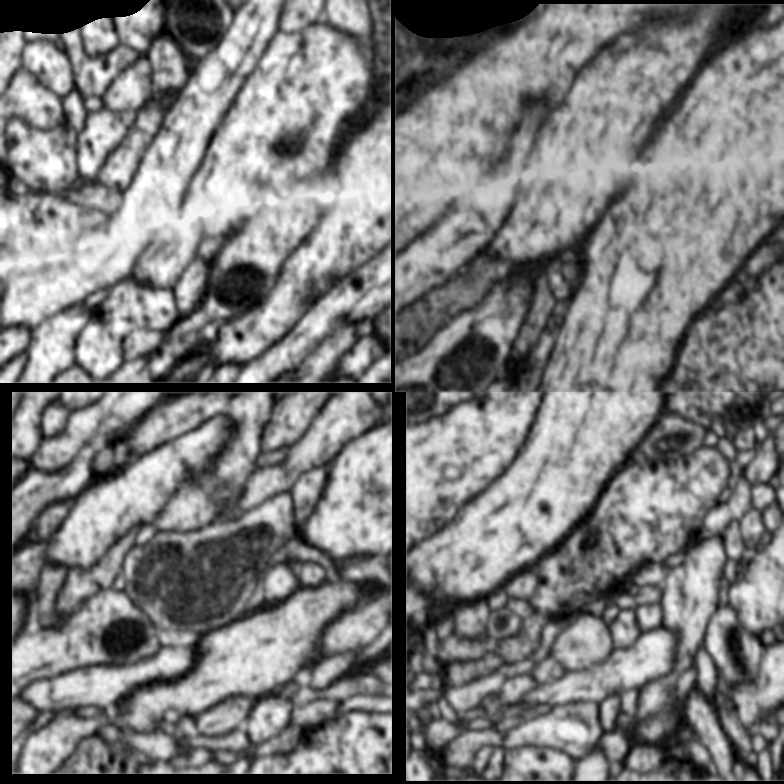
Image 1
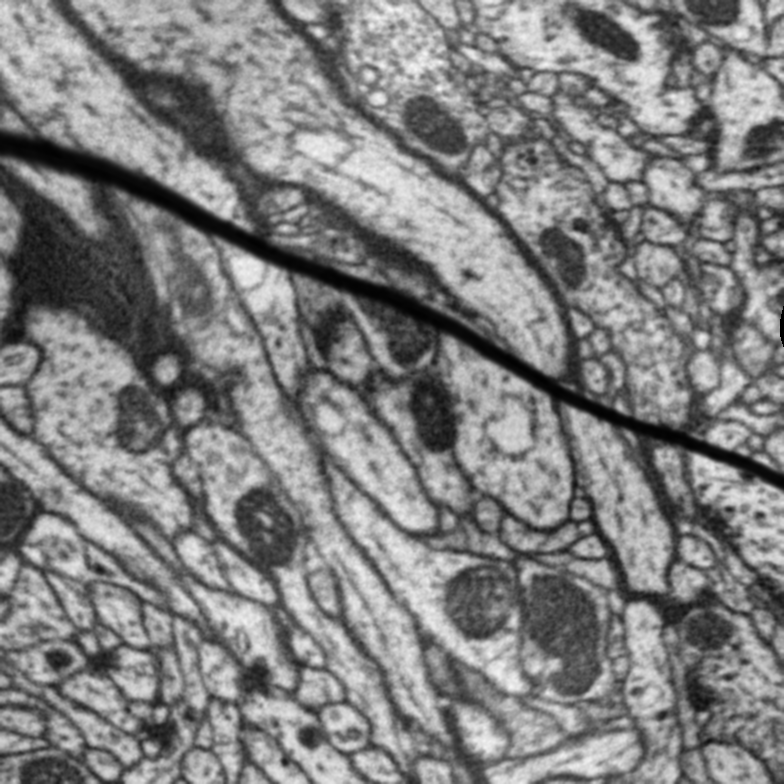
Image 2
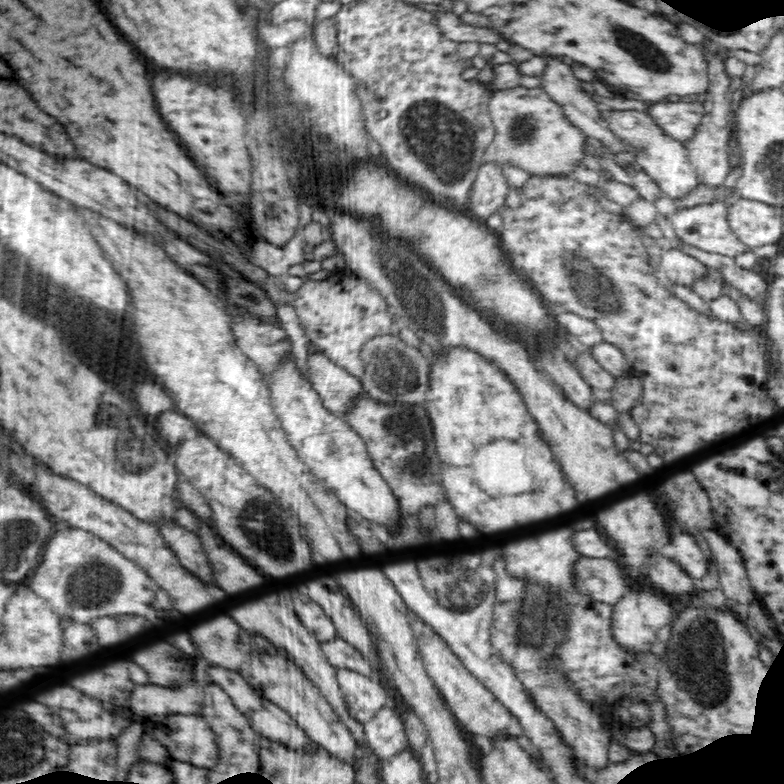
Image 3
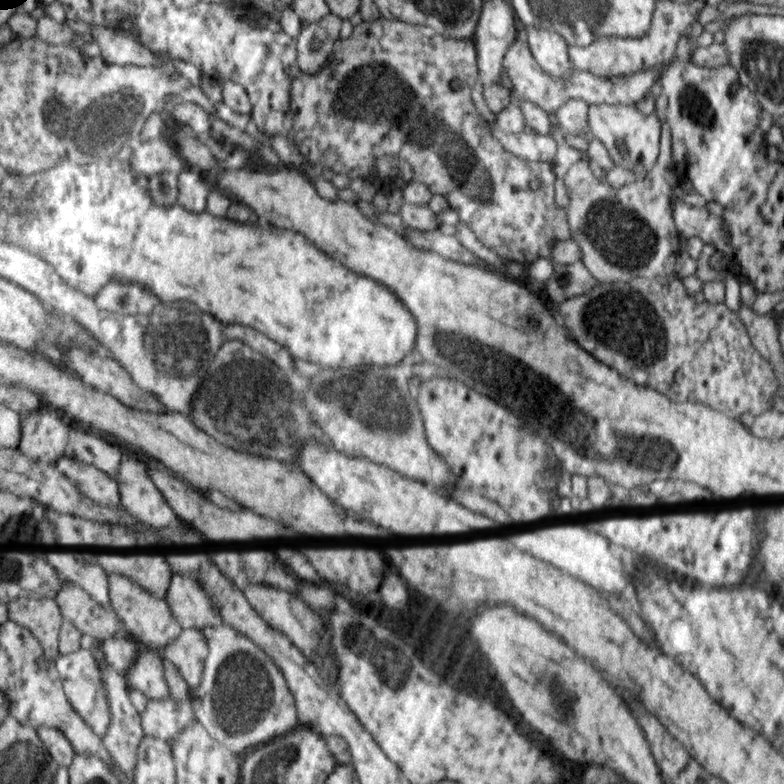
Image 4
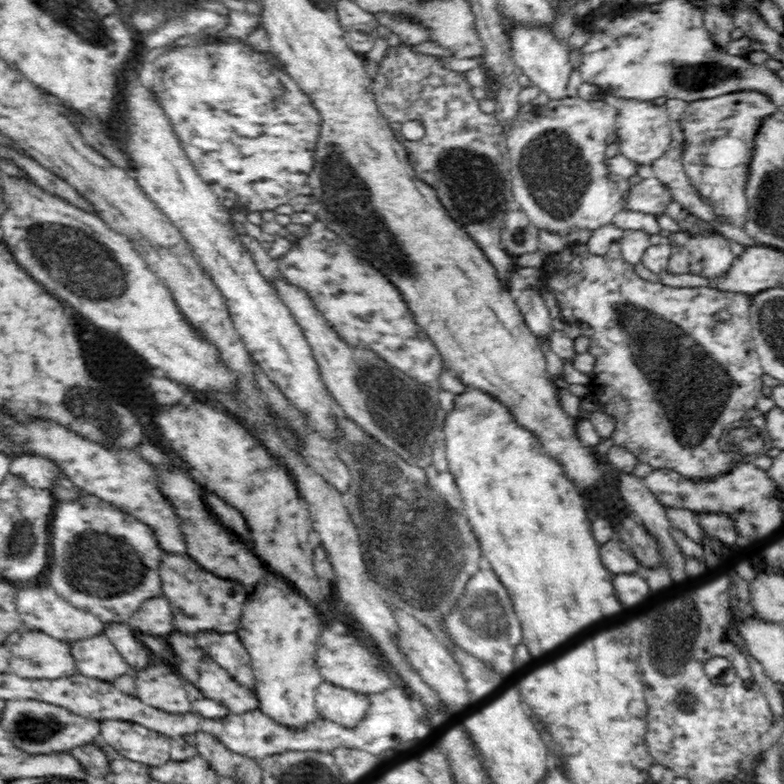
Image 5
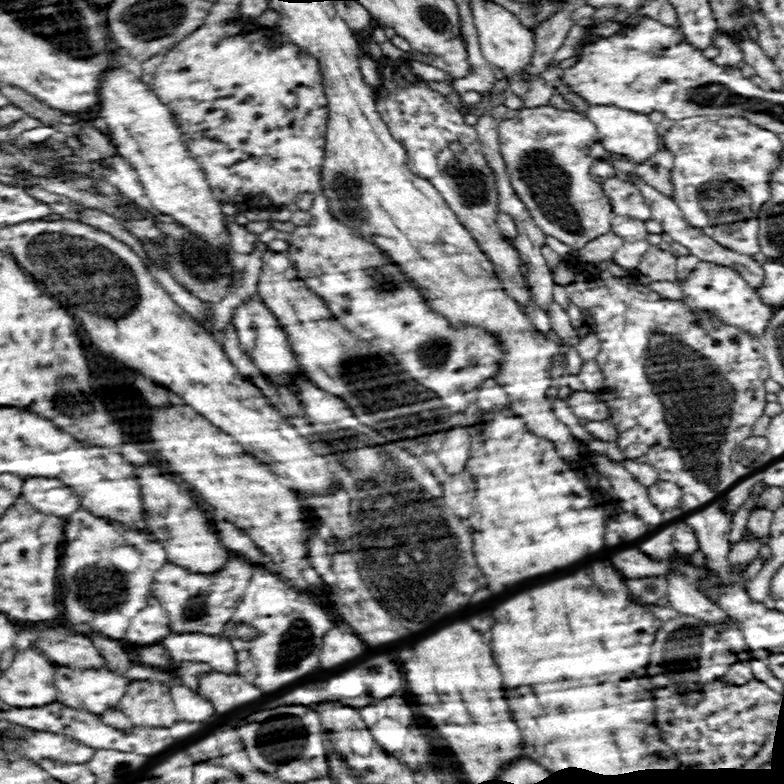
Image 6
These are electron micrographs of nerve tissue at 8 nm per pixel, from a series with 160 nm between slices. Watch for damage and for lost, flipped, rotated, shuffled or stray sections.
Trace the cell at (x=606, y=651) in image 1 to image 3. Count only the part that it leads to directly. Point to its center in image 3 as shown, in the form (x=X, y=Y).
(x=681, y=268)

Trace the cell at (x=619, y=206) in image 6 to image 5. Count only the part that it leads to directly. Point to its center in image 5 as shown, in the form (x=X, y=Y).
(x=649, y=196)

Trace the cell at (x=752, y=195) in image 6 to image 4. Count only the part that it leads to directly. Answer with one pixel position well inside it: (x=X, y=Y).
(x=612, y=56)

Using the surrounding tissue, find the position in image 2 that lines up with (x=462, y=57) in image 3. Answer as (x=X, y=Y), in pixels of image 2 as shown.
(x=462, y=75)

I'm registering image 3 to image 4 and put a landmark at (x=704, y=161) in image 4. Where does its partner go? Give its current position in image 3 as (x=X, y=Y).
(x=612, y=63)

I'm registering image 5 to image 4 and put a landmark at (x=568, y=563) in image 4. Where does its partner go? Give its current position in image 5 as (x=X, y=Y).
(x=187, y=226)

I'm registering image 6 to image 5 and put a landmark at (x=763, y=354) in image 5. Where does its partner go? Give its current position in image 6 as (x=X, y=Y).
(x=774, y=366)

